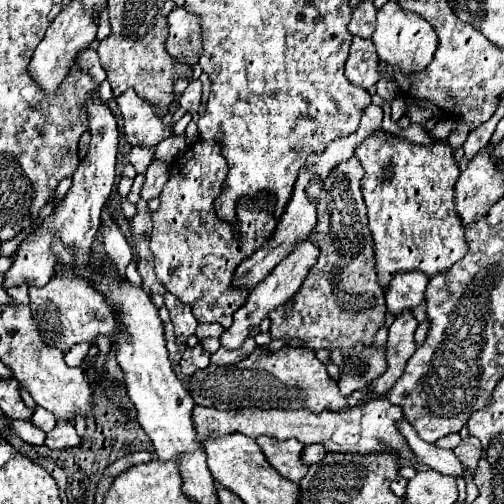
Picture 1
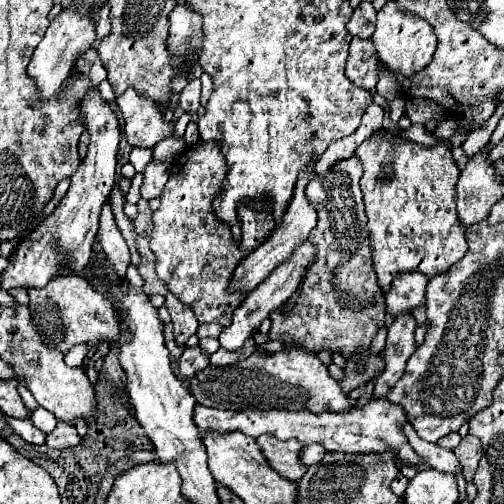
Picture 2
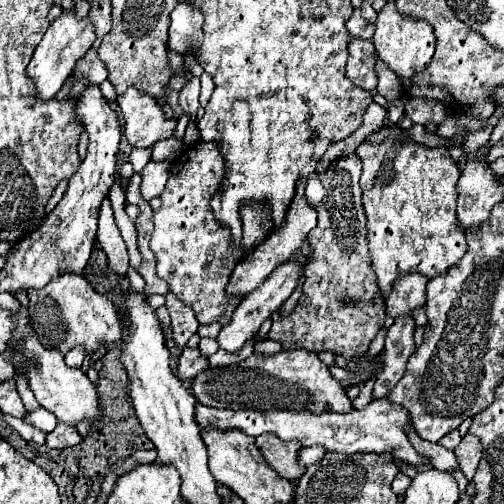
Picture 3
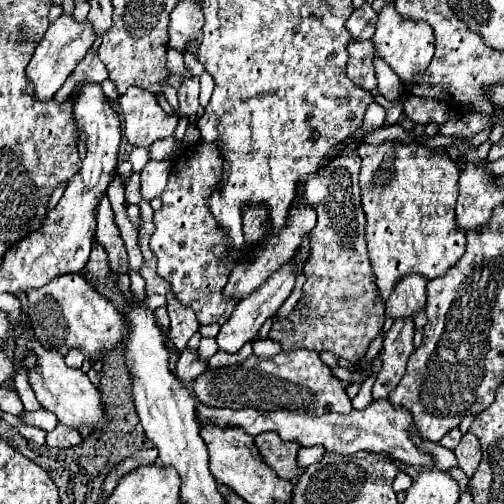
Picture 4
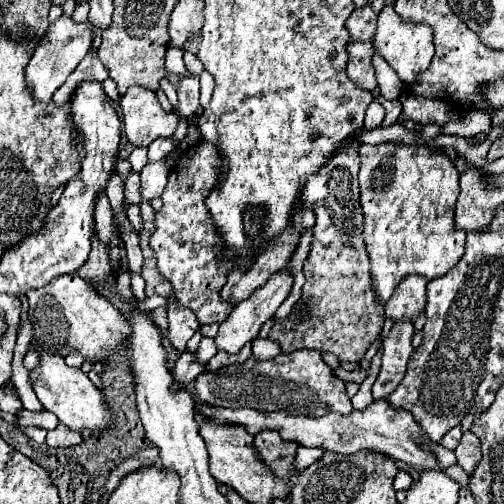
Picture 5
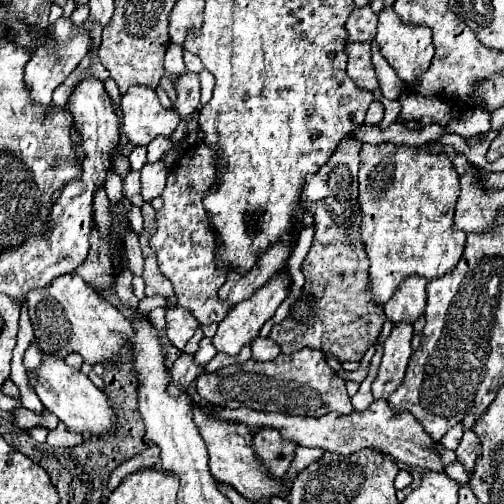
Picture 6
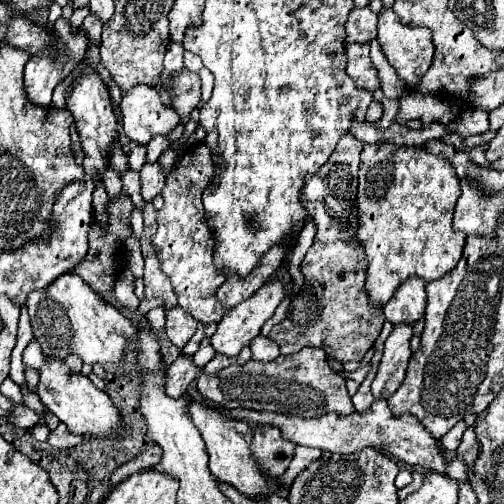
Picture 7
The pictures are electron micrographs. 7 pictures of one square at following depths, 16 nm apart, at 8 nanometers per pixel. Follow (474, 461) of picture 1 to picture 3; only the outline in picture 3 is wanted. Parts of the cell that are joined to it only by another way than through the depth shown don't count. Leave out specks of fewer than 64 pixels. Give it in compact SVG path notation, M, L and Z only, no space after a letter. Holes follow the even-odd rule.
M466 434L466 436L462 438L462 442L460 442L460 446L454 450L454 454L456 454L458 462L460 462L460 468L462 468L464 476L466 476L466 480L472 482L474 472L476 472L476 468L478 468L478 462L480 462L480 458L482 458L480 440L478 440L476 436L472 436L472 434Z

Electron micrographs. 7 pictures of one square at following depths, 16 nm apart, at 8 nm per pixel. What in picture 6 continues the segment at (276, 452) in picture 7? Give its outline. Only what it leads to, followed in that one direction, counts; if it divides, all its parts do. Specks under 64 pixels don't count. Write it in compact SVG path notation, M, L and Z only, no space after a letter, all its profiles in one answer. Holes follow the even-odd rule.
M264 428L254 434L254 452L258 460L276 476L276 478L286 478L290 464L294 460L294 450L298 444L284 442L278 434L278 430Z

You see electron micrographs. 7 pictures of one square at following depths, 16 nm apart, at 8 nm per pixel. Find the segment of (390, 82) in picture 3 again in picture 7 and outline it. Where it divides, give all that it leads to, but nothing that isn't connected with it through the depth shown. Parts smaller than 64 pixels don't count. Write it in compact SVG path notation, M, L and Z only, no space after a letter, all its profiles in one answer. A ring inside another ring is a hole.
M376 40L370 42L372 48L372 62L378 70L378 78L380 78L380 90L384 92L386 98L400 98L400 94L404 92L404 82L396 76L394 68L384 60L384 54L380 52L380 46L376 44Z

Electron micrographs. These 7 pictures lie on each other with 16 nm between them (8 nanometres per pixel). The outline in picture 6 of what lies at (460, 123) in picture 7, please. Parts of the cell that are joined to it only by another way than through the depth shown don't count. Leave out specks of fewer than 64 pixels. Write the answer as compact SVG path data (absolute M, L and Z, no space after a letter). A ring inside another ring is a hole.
M474 108L464 111L463 116L462 112L458 115L445 126L446 133L469 138L490 130L490 113L487 111Z

